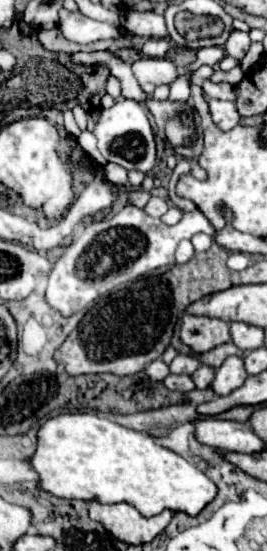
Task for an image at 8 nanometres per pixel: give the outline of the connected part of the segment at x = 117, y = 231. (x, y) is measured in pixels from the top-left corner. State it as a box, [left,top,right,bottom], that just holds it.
[45,204,217,316]

